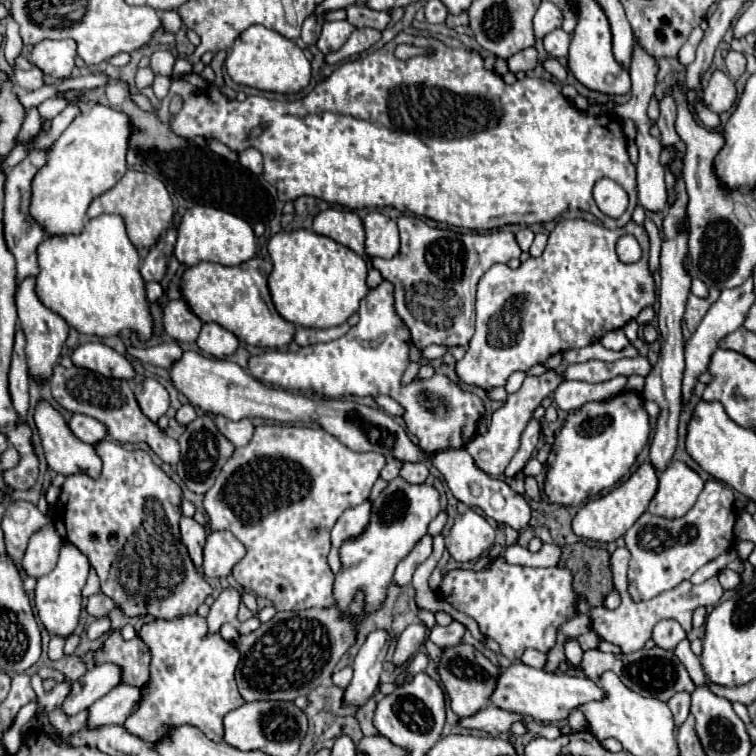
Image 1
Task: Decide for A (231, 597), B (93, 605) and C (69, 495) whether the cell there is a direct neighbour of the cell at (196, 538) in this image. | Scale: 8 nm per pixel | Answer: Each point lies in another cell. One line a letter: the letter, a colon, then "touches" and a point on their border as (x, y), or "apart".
A: apart
B: apart
C: touches (186, 546)

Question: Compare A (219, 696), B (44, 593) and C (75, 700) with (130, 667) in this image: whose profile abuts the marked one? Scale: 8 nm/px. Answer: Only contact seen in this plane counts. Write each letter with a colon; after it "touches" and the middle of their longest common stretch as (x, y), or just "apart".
A: touches (150, 653)
B: apart
C: touches (114, 663)

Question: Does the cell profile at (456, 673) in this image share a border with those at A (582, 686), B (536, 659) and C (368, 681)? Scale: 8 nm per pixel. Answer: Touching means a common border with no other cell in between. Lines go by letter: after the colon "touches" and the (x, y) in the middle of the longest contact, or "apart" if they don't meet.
A: touches (494, 685)
B: apart
C: apart

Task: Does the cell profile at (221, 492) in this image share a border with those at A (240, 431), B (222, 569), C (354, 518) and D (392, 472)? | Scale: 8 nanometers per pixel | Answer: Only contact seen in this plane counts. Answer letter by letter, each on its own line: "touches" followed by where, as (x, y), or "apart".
A: touches (250, 438)
B: touches (238, 541)
C: touches (340, 516)
D: touches (383, 467)

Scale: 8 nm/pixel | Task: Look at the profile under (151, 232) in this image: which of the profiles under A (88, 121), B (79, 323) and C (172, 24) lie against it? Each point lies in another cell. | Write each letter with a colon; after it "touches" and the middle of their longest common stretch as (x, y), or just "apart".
A: touches (103, 193)
B: touches (124, 223)
C: apart

